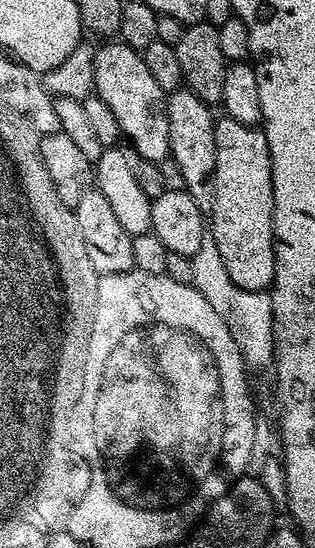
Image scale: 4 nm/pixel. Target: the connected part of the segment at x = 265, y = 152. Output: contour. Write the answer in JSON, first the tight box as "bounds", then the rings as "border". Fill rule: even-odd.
{"bounds":[211,117,275,292],"border":[[[228,117],[218,118],[213,124],[215,133],[215,169],[213,170],[213,209],[211,212],[211,230],[219,247],[223,264],[231,281],[239,288],[268,292],[275,277],[275,242],[273,237],[273,214],[275,197],[273,196],[273,162],[269,156],[269,146],[264,130],[256,126],[241,124]]]}

